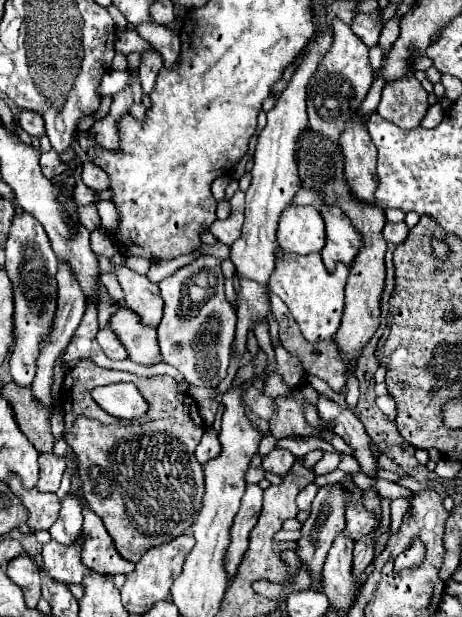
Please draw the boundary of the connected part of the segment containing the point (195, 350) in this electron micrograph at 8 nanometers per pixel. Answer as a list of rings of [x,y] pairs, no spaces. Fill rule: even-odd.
[[[208,255],[202,259],[192,261],[190,265],[180,267],[176,273],[160,281],[160,295],[164,299],[164,317],[158,325],[158,345],[162,361],[176,367],[184,379],[196,387],[216,387],[220,381],[224,381],[228,363],[230,363],[230,349],[234,341],[234,329],[236,329],[236,313],[234,307],[228,303],[224,295],[224,277],[220,271],[220,259]],[[190,287],[200,287],[198,295],[192,295]]]

